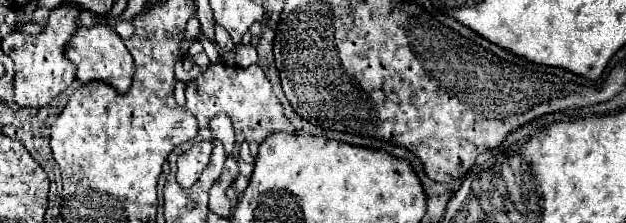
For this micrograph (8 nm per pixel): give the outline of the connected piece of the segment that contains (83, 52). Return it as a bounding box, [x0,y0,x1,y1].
[67,25,135,93]

